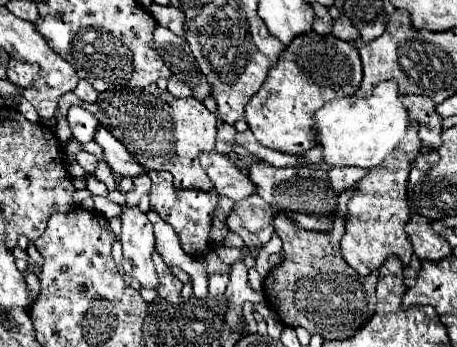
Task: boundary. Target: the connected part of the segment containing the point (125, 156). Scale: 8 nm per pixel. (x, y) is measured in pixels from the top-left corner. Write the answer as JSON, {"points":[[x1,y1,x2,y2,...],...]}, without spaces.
{"points":[[98,126,98,132,94,136,94,140,102,146,104,150,104,160,106,164,112,168,112,172,120,174,120,176,138,176,144,174,144,166,140,166,134,156,126,150,126,146,122,146,122,142,118,142,110,130,106,130,104,126]]}

